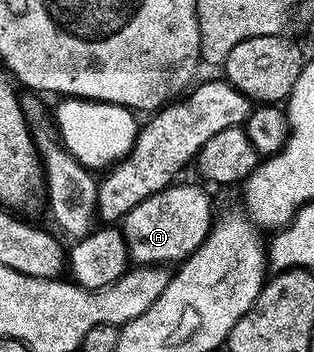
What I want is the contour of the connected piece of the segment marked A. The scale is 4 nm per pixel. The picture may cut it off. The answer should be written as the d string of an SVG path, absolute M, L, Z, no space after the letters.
M174 183L169 188L143 199L120 222L121 234L129 248L129 260L138 266L172 266L186 261L207 239L215 224L209 197L197 185Z

